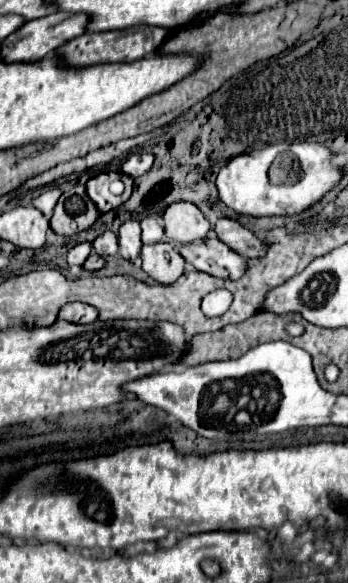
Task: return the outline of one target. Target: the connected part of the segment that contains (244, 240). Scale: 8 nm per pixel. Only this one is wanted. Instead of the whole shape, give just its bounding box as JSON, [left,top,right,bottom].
[213,218,265,258]

